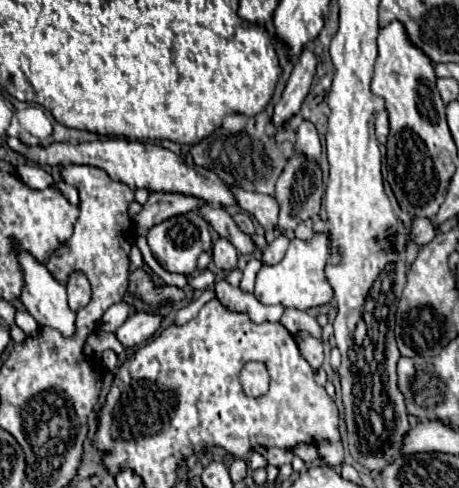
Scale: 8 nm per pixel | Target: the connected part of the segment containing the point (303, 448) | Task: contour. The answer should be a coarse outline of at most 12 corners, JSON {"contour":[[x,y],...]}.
{"contour":[[313,444],[299,445],[292,450],[305,463],[318,458]]}

